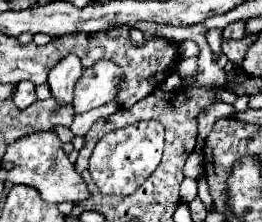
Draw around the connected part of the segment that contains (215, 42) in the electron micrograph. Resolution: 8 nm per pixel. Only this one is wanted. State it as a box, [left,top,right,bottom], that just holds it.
[206,28,223,53]

